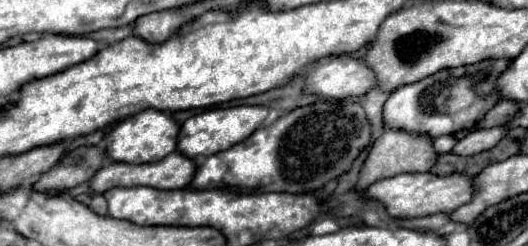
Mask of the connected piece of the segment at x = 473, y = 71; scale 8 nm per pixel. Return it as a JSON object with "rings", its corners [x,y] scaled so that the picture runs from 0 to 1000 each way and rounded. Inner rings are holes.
{"rings":[[[922,240],[900,264],[835,280],[831,297],[805,313],[801,329],[748,362],[725,435],[729,516],[767,524],[778,541],[805,541],[816,557],[892,533],[900,500],[911,492],[919,459],[949,402],[945,370],[938,362],[938,313],[945,313],[945,297],[960,280],[960,264],[968,264],[968,240]]]}

